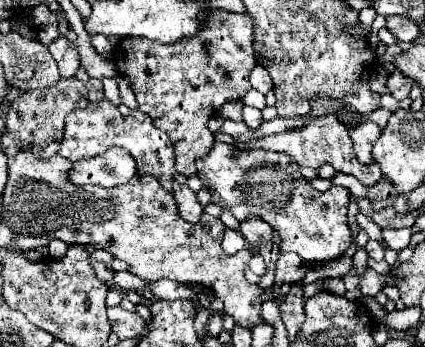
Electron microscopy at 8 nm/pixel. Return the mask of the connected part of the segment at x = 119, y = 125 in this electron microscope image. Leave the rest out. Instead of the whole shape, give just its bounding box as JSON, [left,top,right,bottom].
[60,99,174,193]

